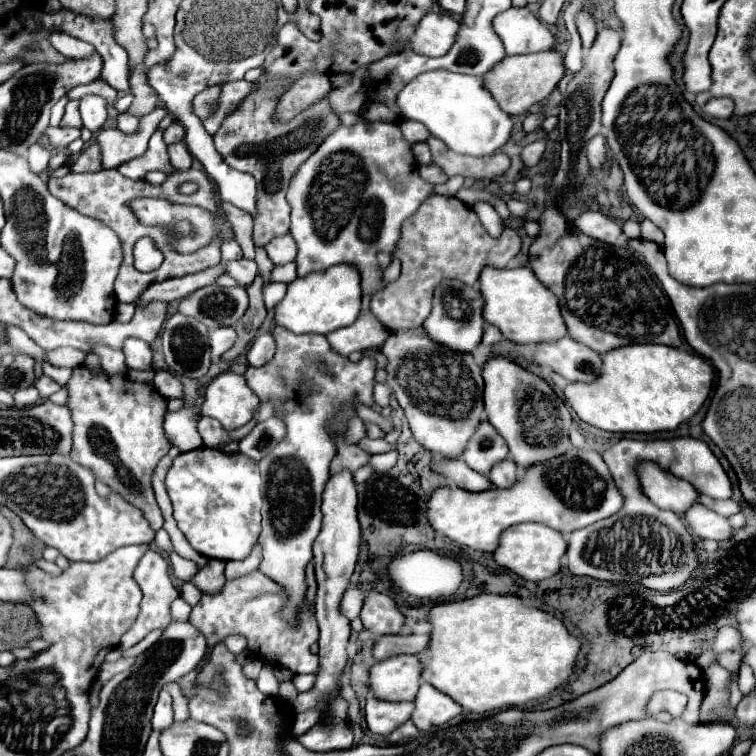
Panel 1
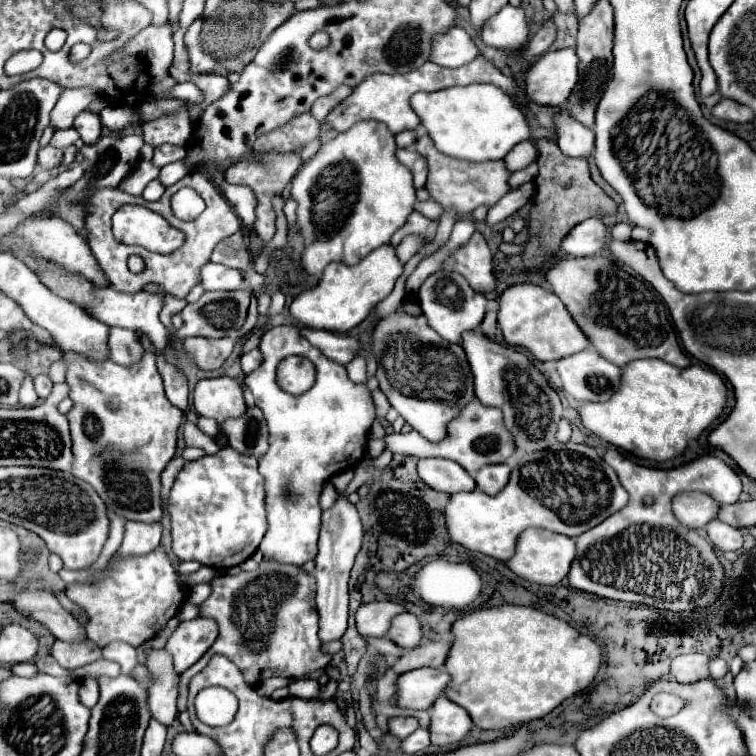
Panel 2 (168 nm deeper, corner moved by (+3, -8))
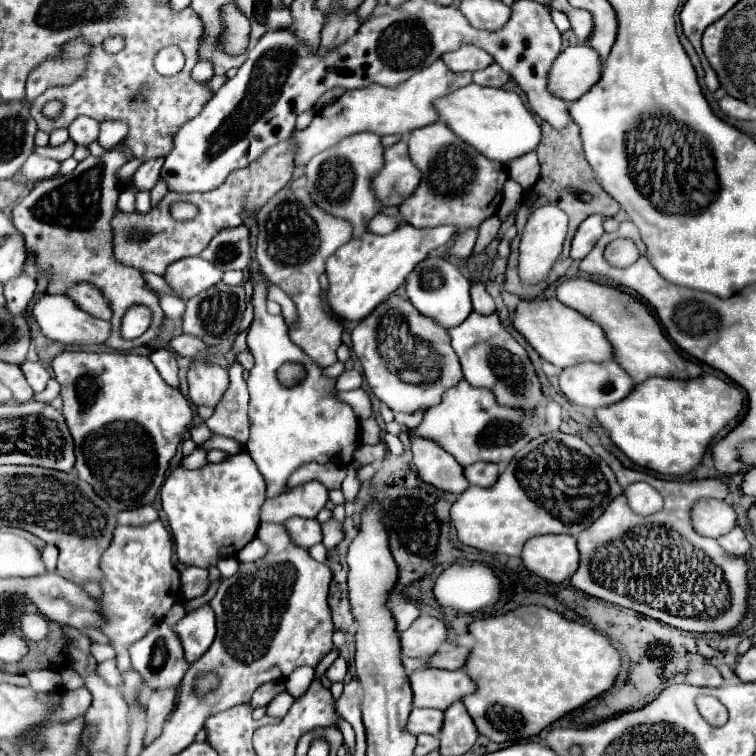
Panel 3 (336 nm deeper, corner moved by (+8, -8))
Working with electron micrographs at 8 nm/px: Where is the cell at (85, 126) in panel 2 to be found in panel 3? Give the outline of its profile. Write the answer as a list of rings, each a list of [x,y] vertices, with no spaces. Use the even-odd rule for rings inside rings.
[[[80,116],[76,118],[70,128],[70,138],[74,140],[74,144],[80,144],[80,146],[88,146],[92,142],[98,140],[98,132],[100,132],[100,124],[92,118],[86,118],[86,116]]]

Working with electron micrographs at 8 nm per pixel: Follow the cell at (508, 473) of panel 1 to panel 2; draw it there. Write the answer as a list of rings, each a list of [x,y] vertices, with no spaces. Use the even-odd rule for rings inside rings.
[[[507,464],[485,466],[477,472],[475,482],[477,482],[477,488],[483,490],[485,494],[499,494],[507,486],[509,474],[511,474],[511,468]]]

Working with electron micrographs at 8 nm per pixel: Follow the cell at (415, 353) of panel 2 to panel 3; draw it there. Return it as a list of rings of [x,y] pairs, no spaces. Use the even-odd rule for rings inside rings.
[[[390,294],[380,306],[376,306],[366,318],[356,324],[356,328],[352,330],[352,346],[362,364],[370,390],[394,412],[414,412],[418,408],[426,410],[432,404],[438,404],[442,400],[442,394],[464,378],[458,356],[450,346],[448,332],[434,318],[420,314],[410,300],[398,294]]]

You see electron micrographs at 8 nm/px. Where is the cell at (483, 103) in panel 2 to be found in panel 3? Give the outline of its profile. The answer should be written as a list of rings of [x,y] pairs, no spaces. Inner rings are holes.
[[[468,84],[448,94],[448,98],[440,98],[436,108],[440,112],[440,120],[444,120],[452,132],[456,132],[456,136],[460,136],[466,144],[472,144],[480,154],[500,164],[508,164],[528,152],[534,152],[542,140],[540,126],[516,92]]]

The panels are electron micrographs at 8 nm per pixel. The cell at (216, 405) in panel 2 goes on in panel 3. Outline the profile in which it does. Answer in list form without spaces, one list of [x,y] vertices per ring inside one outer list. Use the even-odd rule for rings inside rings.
[[[194,360],[188,368],[188,398],[194,405],[215,408],[228,388],[228,372],[210,362]]]

